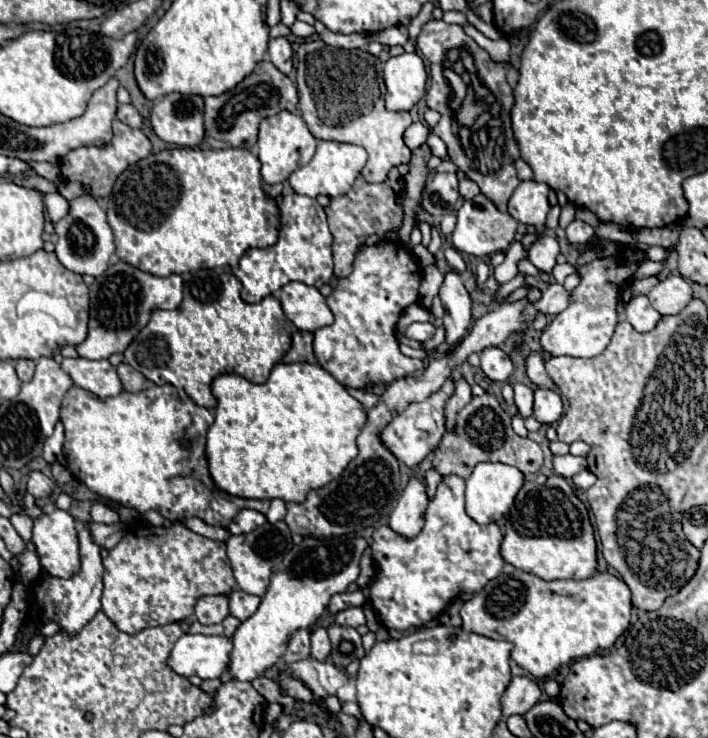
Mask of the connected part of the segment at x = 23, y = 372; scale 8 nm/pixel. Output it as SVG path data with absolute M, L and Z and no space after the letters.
M19 359L19 361L15 361L15 371L21 381L31 381L33 373L35 373L35 363L29 359Z

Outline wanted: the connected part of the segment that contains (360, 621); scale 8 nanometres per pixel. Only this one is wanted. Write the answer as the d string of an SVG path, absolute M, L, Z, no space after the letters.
M349 607L339 615L335 615L335 623L347 625L347 627L359 627L359 625L365 625L365 613L361 607Z

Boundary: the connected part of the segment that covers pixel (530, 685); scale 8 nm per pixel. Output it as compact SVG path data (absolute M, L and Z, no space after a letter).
M513 677L501 697L503 717L529 711L541 697L539 685L529 677Z

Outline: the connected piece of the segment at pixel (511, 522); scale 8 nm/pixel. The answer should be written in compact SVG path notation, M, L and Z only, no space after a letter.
M547 477L545 485L529 491L521 503L509 509L501 541L501 557L513 567L533 573L545 581L587 579L597 571L595 553L595 537L587 509L565 477Z

